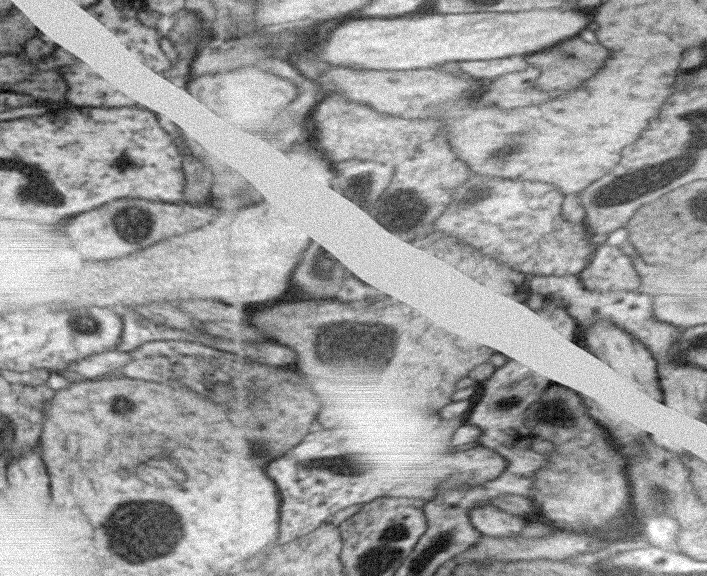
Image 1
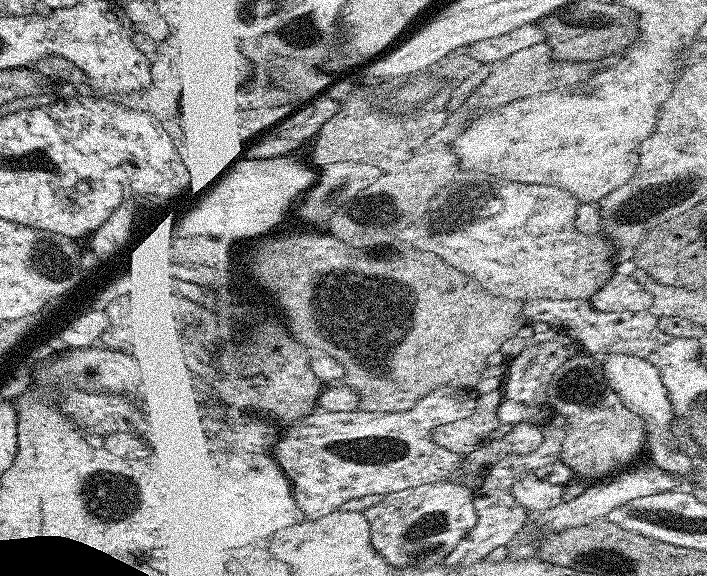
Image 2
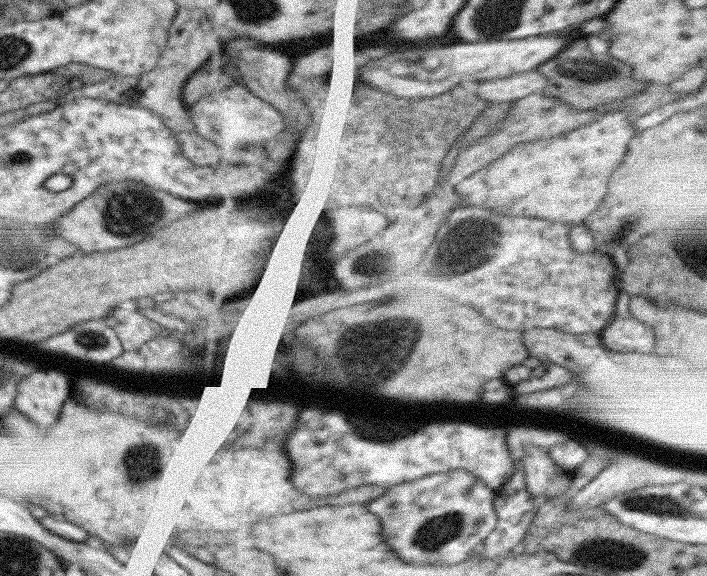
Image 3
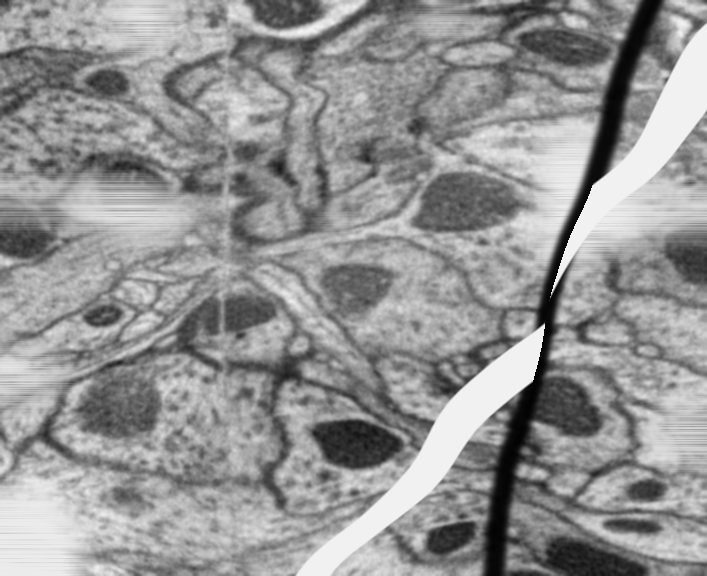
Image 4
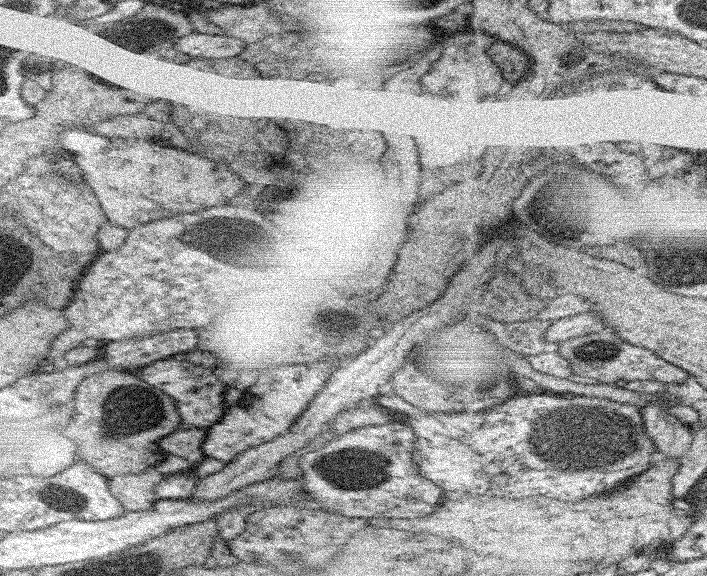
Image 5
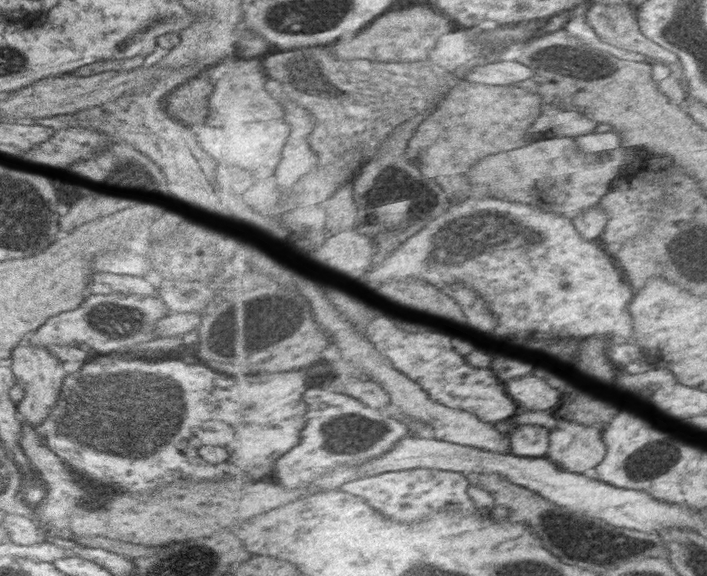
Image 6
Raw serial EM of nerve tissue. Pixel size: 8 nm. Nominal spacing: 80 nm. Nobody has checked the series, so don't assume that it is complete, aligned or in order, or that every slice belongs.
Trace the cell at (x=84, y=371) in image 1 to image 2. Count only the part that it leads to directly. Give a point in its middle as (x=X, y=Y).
(x=81, y=332)

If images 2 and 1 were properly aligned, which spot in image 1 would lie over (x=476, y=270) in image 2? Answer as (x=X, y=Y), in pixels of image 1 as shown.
(x=480, y=246)

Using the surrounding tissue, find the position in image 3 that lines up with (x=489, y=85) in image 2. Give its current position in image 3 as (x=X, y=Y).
(x=489, y=129)

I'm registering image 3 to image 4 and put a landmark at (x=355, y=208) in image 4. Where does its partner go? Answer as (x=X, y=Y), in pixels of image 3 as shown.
(x=370, y=261)

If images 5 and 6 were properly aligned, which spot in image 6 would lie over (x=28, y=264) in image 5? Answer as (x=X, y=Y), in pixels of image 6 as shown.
(x=668, y=255)

